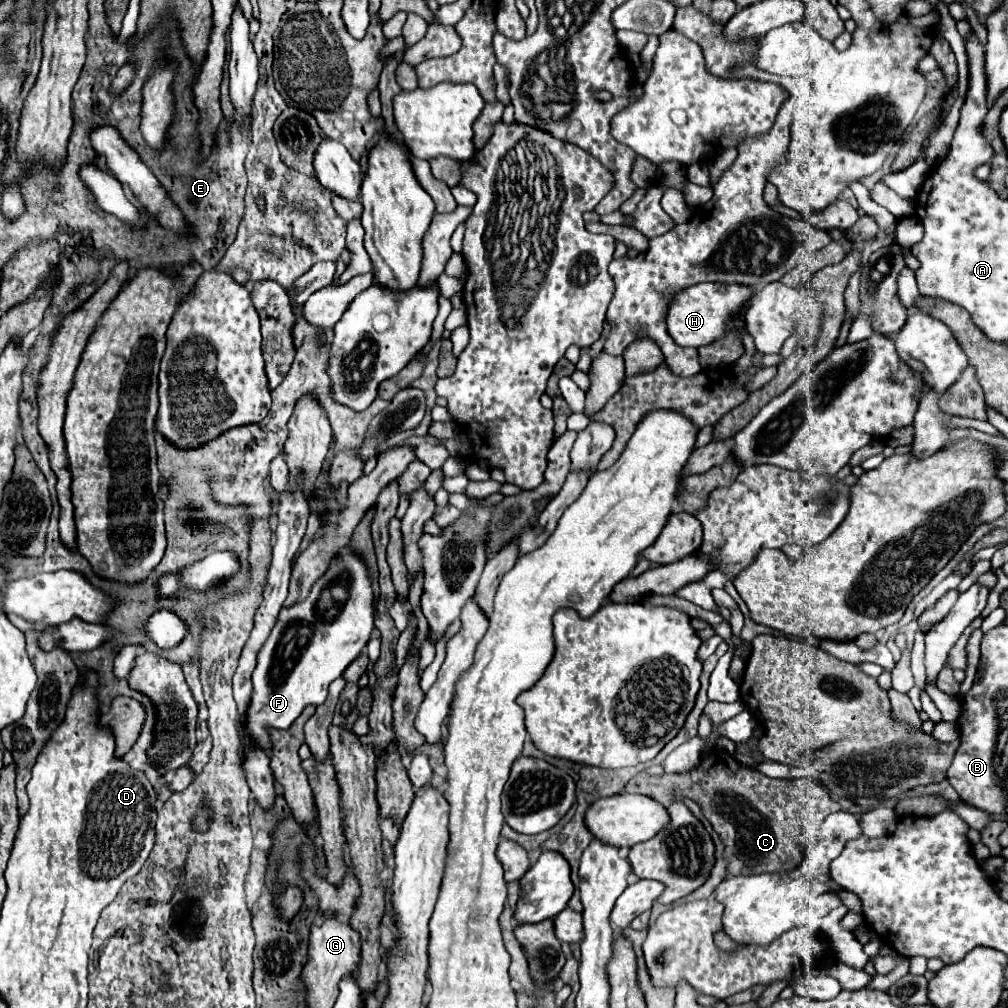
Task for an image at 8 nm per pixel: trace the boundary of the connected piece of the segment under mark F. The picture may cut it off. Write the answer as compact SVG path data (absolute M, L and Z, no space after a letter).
M343 552L343 554L339 556L339 562L333 562L333 564L329 566L329 570L315 582L315 586L311 588L311 594L307 596L307 600L303 600L303 602L299 602L299 604L295 604L295 606L291 606L291 608L281 608L279 620L277 620L271 636L267 638L267 644L263 646L263 650L261 650L259 656L257 656L257 668L255 668L255 672L253 672L253 698L251 698L251 706L249 706L249 710L247 710L247 720L245 720L245 726L247 726L249 736L251 736L261 748L267 750L271 744L269 744L269 736L267 736L265 728L289 728L289 726L293 724L293 720L303 712L303 708L305 708L307 704L315 704L315 706L317 706L317 704L323 704L325 698L327 698L327 688L329 688L329 684L331 684L335 678L339 678L339 676L343 674L343 670L361 654L361 650L365 648L365 644L367 644L367 640L369 640L369 636L371 636L371 630L373 630L373 590L371 590L371 582L369 582L369 572L367 572L365 564L361 562L361 558L359 558L357 554L353 554L353 552Z

